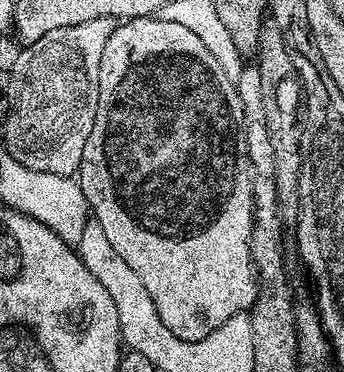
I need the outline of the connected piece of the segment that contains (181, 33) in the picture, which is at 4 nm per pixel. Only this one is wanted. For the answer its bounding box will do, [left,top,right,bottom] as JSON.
[78,18,258,342]

